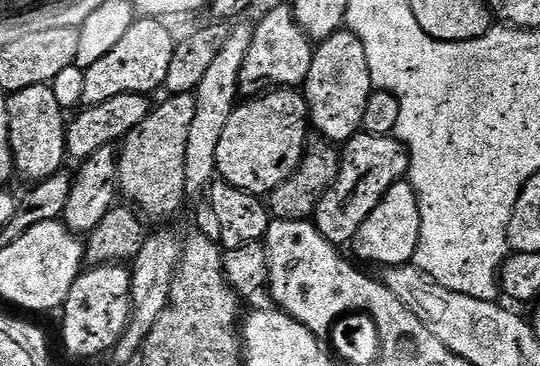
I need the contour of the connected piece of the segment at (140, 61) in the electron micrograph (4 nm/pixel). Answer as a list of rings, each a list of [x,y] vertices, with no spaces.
[[[159,18],[136,19],[113,50],[84,71],[82,103],[90,106],[109,102],[109,98],[117,98],[117,94],[152,94],[160,91],[166,82],[169,62],[177,45],[176,38],[171,37],[170,30],[163,24],[166,23]]]

